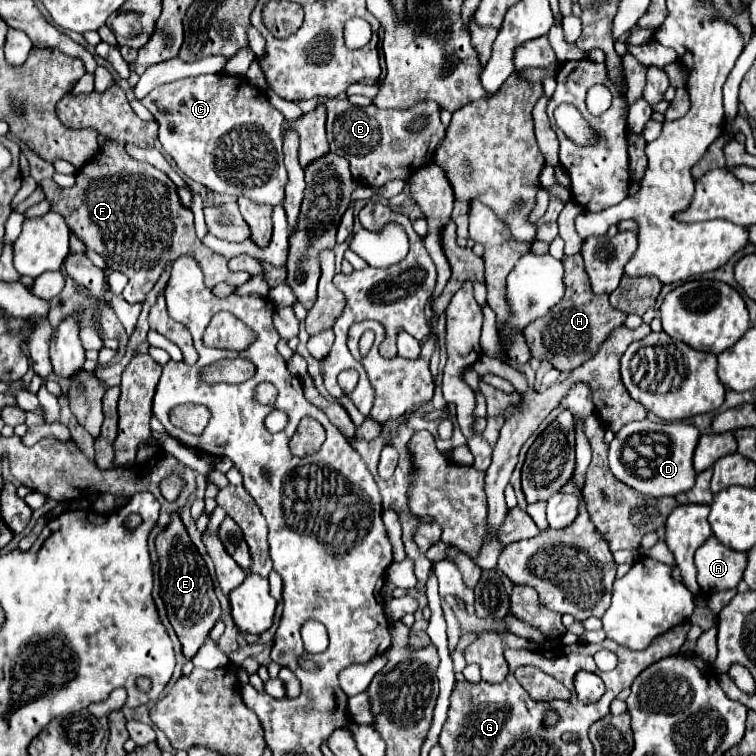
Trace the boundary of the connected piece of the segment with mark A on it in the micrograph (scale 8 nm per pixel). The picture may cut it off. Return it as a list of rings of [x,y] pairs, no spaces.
[[[714,535],[696,551],[698,585],[704,595],[714,595],[718,591],[736,589],[742,581],[746,569],[746,553],[738,553],[724,547]]]

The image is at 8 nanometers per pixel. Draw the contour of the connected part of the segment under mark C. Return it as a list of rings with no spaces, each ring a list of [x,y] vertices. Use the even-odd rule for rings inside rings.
[[[220,73],[176,79],[150,91],[142,105],[158,121],[162,147],[186,177],[216,193],[244,195],[268,205],[282,203],[286,187],[282,153],[284,117],[244,77]]]

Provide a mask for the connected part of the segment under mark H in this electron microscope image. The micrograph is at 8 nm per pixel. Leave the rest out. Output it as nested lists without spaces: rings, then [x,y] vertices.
[[[582,255],[564,257],[564,285],[566,285],[566,291],[564,291],[562,301],[554,305],[544,317],[532,321],[524,329],[524,339],[532,351],[532,357],[540,361],[548,361],[554,365],[554,369],[568,373],[580,367],[590,357],[594,357],[604,337],[608,337],[612,329],[624,325],[626,313],[614,309],[606,295],[592,297],[592,289],[584,271]]]

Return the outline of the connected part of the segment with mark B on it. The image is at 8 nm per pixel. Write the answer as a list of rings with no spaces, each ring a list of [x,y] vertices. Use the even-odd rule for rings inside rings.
[[[328,99],[326,107],[326,137],[330,151],[344,157],[350,163],[350,171],[362,185],[382,187],[392,179],[410,179],[410,175],[422,165],[430,163],[434,151],[446,137],[446,127],[440,121],[440,107],[434,101],[422,101],[410,109],[378,109],[374,105],[358,107],[348,99]],[[418,115],[428,115],[428,125],[420,133],[410,133],[406,125]]]

